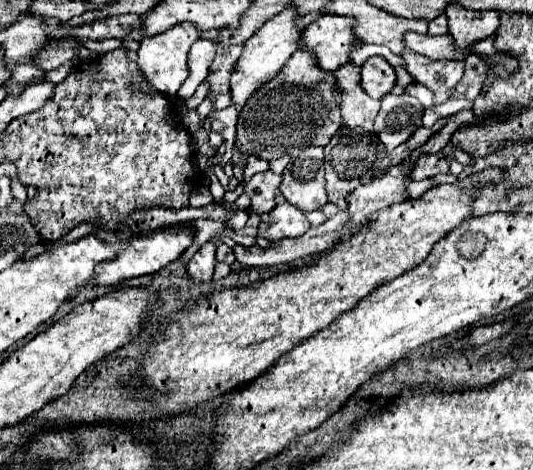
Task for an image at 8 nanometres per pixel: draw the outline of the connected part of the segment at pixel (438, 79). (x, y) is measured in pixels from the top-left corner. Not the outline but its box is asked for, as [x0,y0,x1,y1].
[400,48,464,104]

